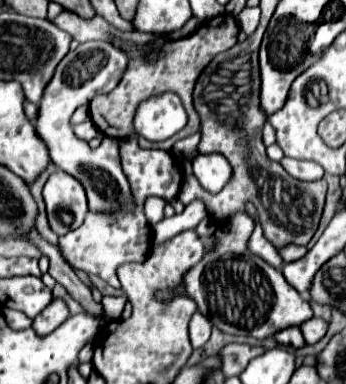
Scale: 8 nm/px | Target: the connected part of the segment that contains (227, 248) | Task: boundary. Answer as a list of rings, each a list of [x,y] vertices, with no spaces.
[[[233,213],[229,223],[219,225],[215,231],[217,249],[209,249],[203,259],[185,273],[179,287],[157,291],[155,299],[169,303],[177,295],[185,295],[197,303],[213,327],[229,335],[253,335],[255,339],[273,337],[279,329],[301,325],[313,317],[309,301],[303,299],[283,277],[281,271],[265,263],[261,257],[247,249],[253,219],[245,213]]]

